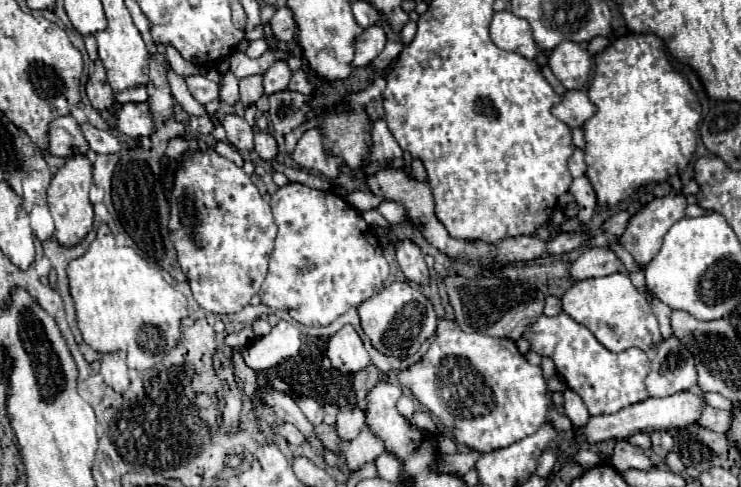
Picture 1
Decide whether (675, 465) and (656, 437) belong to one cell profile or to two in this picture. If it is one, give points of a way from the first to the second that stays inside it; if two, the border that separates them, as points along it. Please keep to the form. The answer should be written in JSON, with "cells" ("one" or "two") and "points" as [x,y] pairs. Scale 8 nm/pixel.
{"cells":"two","points":[[664,461],[667,457],[667,454],[676,449]]}

